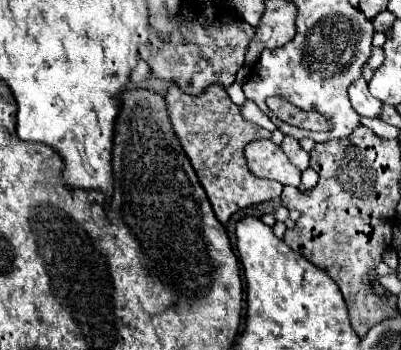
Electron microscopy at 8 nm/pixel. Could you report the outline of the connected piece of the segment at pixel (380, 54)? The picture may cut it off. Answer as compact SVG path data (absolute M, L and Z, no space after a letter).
M374 48L374 50L372 50L372 56L370 56L370 60L368 60L368 64L364 66L364 72L362 72L364 80L370 82L372 76L374 76L374 72L376 72L382 64L384 64L384 50L382 50L382 48Z

